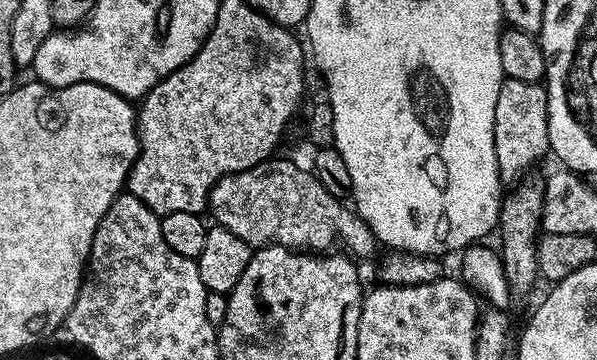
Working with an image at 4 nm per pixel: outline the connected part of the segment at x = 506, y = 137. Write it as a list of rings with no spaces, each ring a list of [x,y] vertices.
[[[506,77],[495,102],[495,159],[502,186],[512,187],[530,172],[529,169],[549,148],[549,94],[544,84],[527,83]]]

